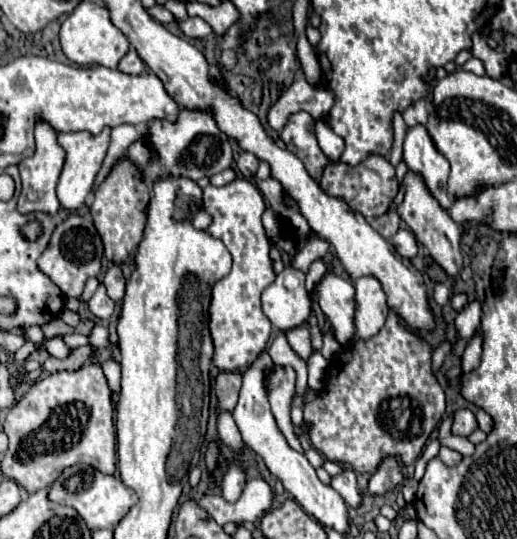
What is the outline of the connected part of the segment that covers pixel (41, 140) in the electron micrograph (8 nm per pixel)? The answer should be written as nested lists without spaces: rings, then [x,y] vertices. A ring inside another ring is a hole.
[[[38,121],[34,127],[36,137],[36,151],[32,157],[26,157],[18,163],[20,177],[22,177],[22,193],[18,197],[18,209],[20,213],[32,213],[32,211],[44,211],[50,215],[56,215],[60,201],[56,197],[56,183],[64,165],[64,149],[56,141],[56,131],[46,121]]]

